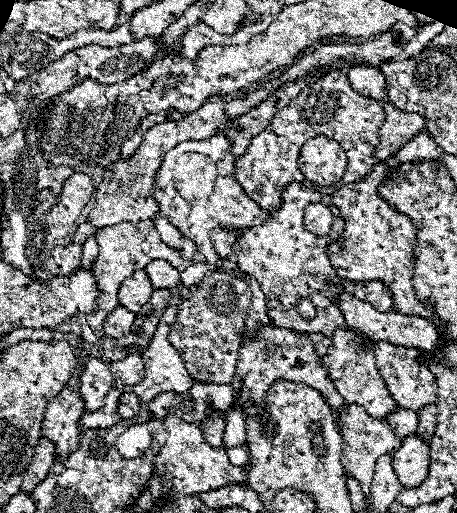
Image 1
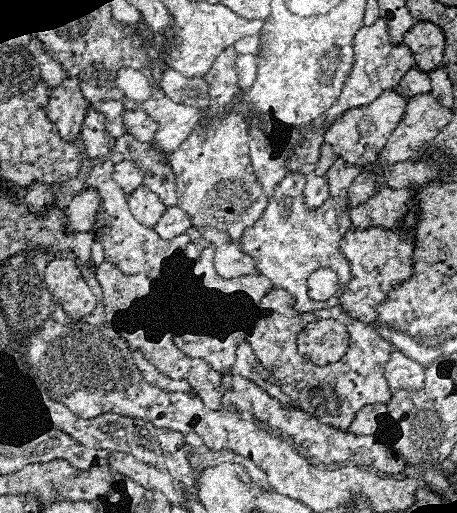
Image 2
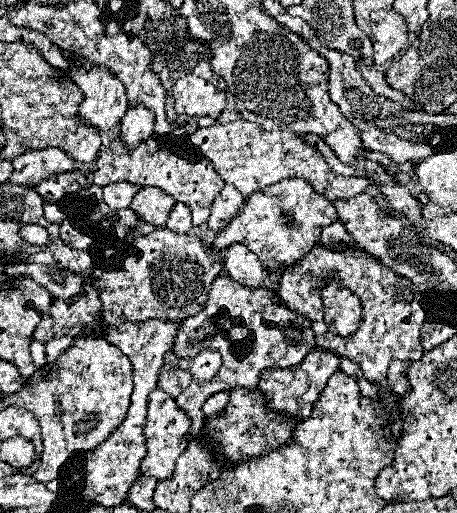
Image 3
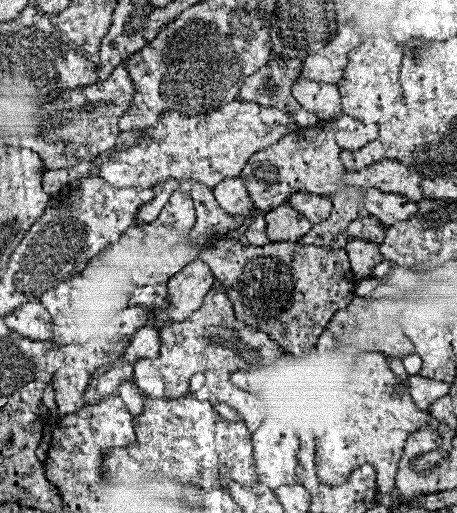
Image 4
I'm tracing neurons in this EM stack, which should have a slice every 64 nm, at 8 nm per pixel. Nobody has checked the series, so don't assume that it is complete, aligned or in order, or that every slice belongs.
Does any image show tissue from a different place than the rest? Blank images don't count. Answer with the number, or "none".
none

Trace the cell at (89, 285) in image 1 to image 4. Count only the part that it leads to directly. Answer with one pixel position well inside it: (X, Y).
(323, 99)

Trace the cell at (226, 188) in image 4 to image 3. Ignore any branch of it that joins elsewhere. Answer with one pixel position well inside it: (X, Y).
(229, 202)

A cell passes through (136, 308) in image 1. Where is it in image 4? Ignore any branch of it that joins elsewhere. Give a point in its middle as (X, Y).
(285, 224)

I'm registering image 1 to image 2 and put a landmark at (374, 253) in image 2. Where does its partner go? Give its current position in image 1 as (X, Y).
(368, 249)

